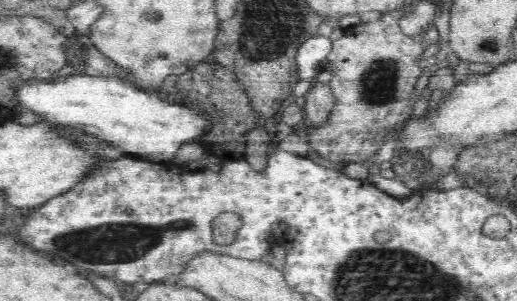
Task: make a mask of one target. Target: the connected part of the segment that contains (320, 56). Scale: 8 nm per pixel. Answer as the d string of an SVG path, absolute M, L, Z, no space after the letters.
M310 37L298 48L296 54L299 80L308 80L316 76L316 65L324 63L333 43L326 37Z

